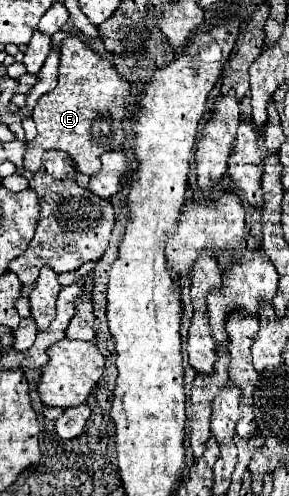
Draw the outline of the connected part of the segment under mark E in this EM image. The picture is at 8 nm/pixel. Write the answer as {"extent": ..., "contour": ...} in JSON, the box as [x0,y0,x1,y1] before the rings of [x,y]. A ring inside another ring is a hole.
{"extent":[23,35,131,175],"contour":[[[77,35],[67,37],[61,43],[59,83],[53,91],[39,97],[33,109],[37,137],[27,143],[23,167],[35,173],[41,167],[41,157],[45,151],[63,149],[77,163],[79,173],[97,175],[97,171],[101,171],[101,153],[121,149],[127,137],[123,121],[131,97],[129,89],[129,83],[107,59],[93,53]]]}

